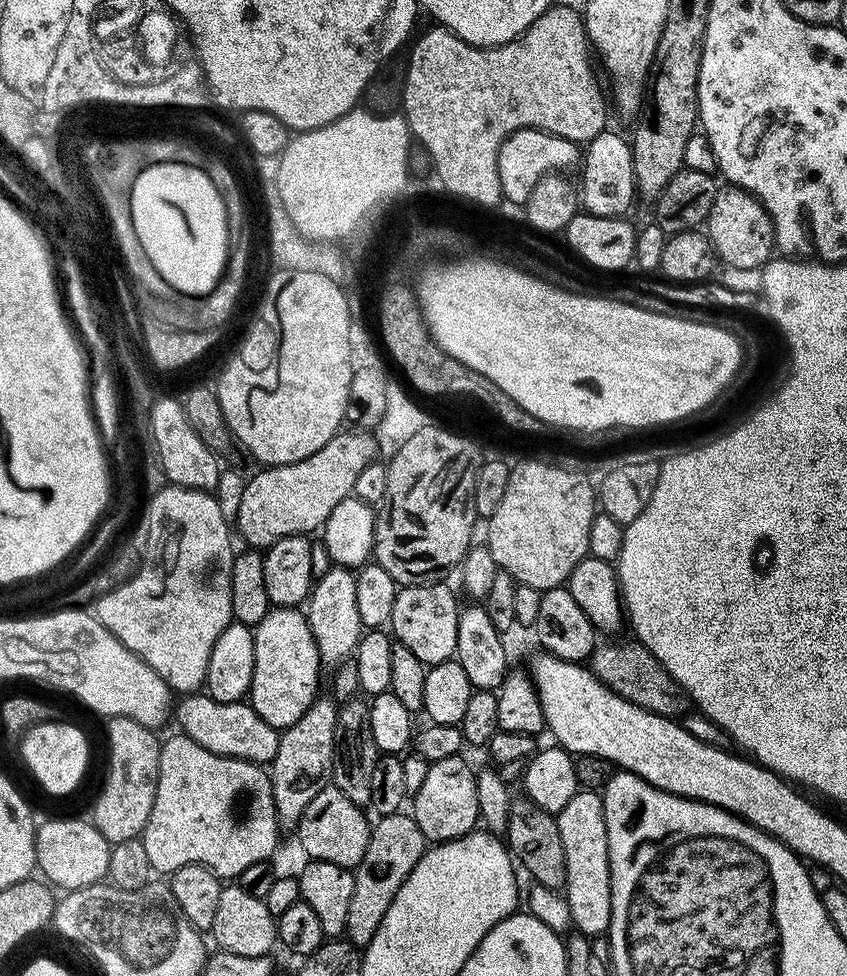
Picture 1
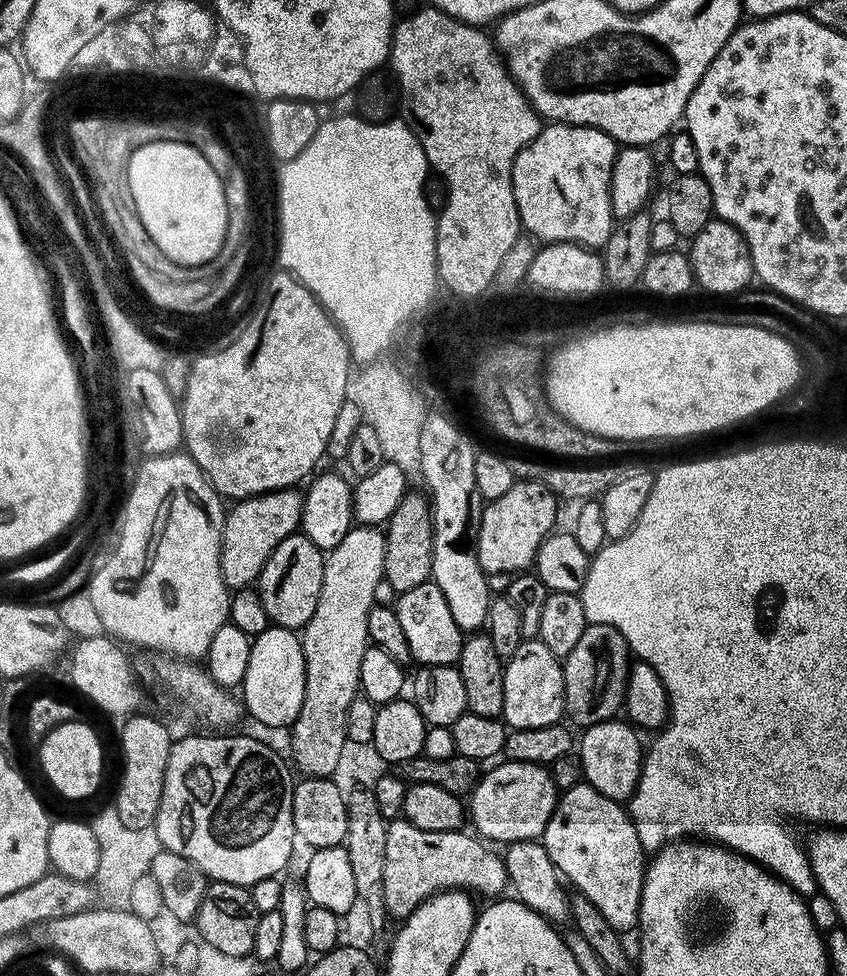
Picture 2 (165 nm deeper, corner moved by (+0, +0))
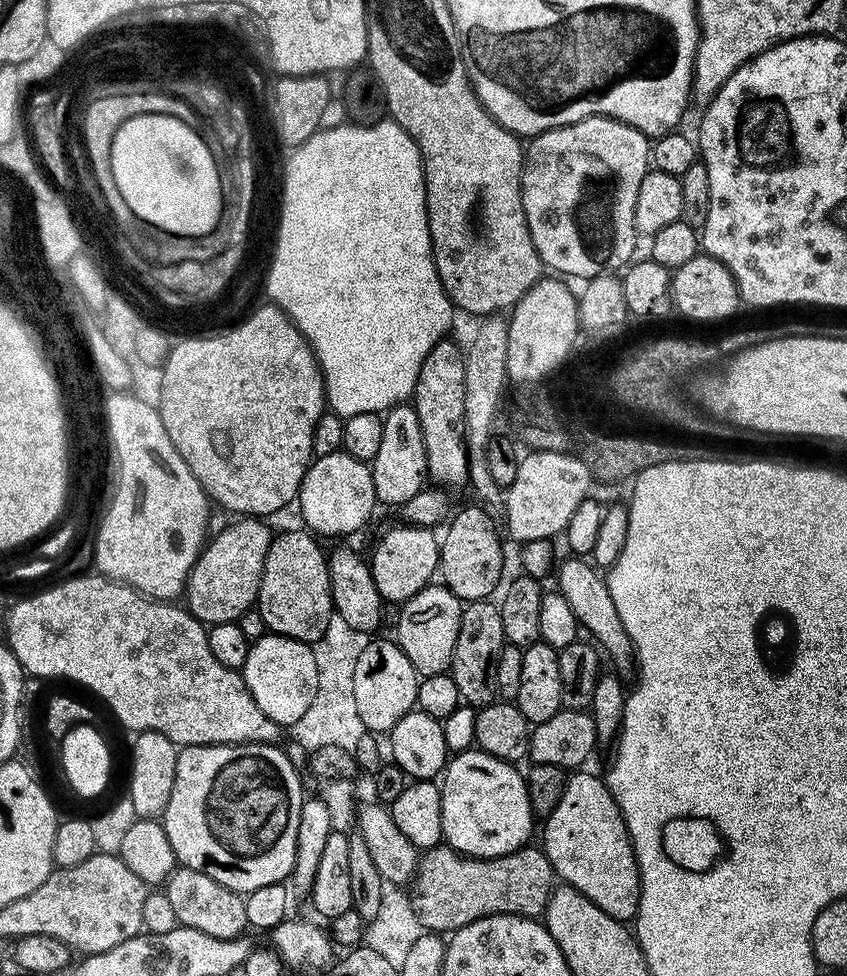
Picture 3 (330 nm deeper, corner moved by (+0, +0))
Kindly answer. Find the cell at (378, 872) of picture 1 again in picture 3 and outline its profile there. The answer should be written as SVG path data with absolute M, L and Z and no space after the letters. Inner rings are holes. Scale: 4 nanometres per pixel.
M447 846L427 849L421 855L418 875L410 884L412 908L420 919L423 929L432 934L451 934L487 916L543 917L554 889L554 873L548 855L539 847L532 847L525 846L516 852L495 856L489 860L477 860L474 856L464 856Z

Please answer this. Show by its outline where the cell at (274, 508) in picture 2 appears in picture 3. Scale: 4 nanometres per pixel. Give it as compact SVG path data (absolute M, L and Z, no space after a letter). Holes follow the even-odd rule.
M260 518L233 520L236 521L226 525L216 537L213 535L205 543L182 593L183 599L188 599L187 610L205 626L237 623L240 615L249 611L259 598L267 551L270 550L274 532Z

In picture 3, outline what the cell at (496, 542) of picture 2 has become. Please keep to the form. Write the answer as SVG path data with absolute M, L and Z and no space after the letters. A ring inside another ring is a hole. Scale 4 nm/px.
M483 506L464 508L454 516L447 521L448 529L444 536L442 532L440 540L439 579L461 602L489 599L493 595L491 592L501 587L500 571L504 568L504 548L500 545L497 521Z

